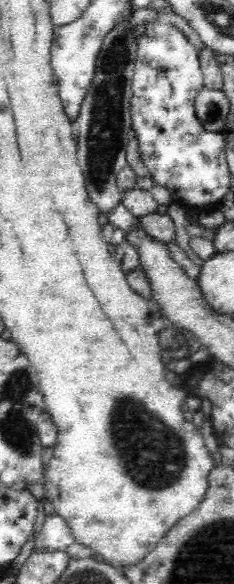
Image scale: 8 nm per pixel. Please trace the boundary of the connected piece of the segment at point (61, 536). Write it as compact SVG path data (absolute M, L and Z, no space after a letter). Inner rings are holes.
M57 514L45 517L43 527L36 534L35 548L45 548L45 550L55 550L65 552L74 542L72 531L67 522Z

